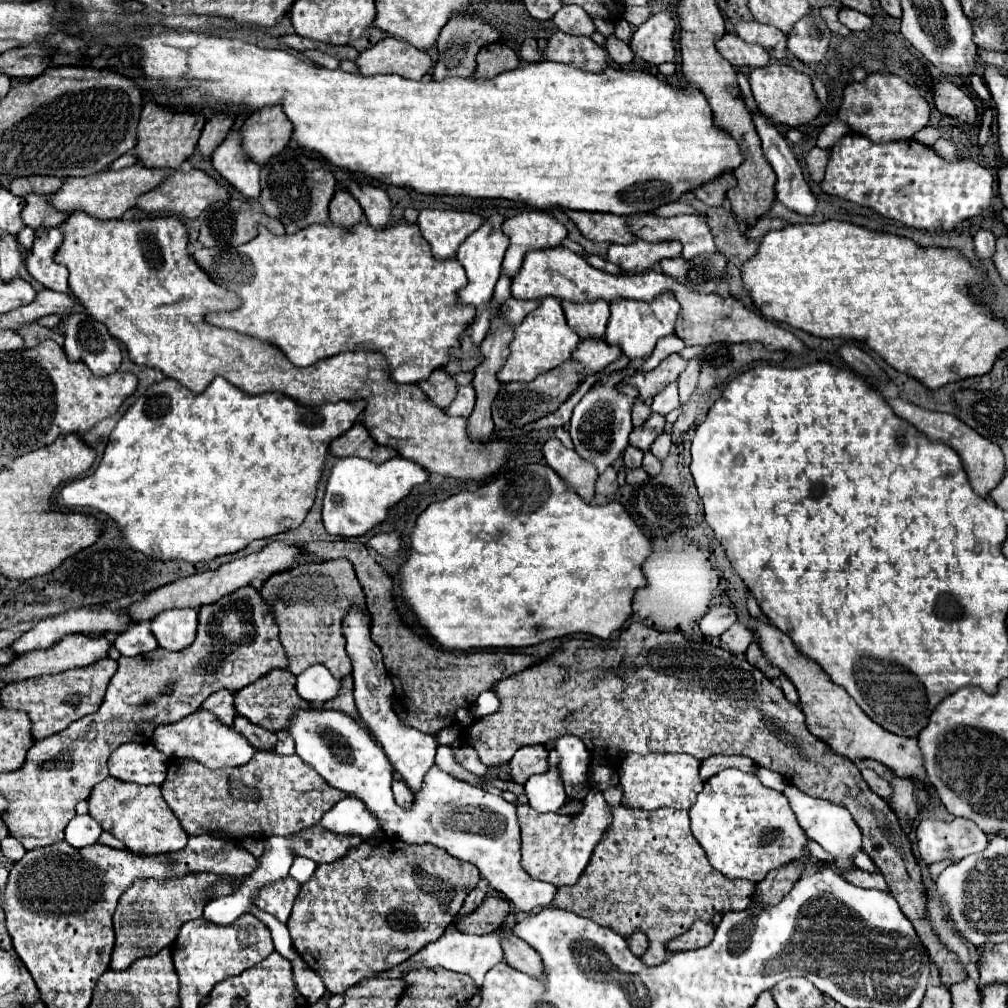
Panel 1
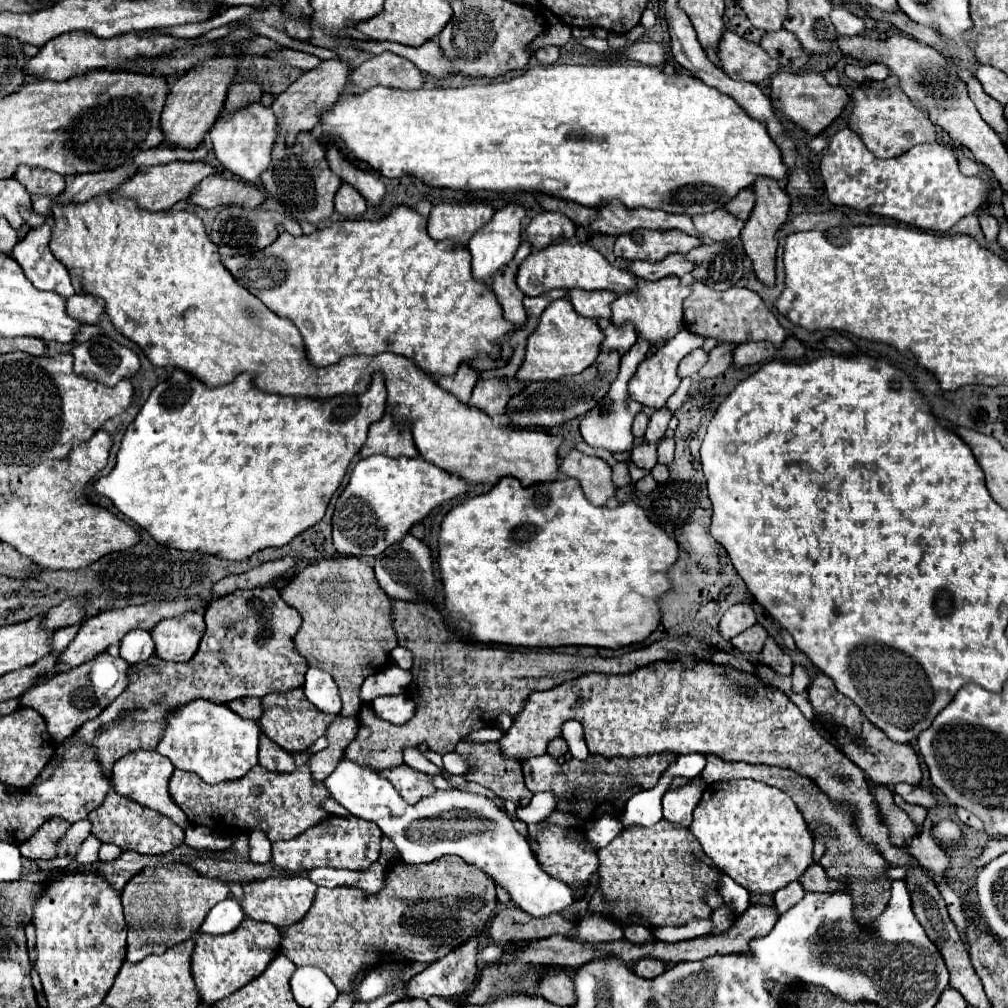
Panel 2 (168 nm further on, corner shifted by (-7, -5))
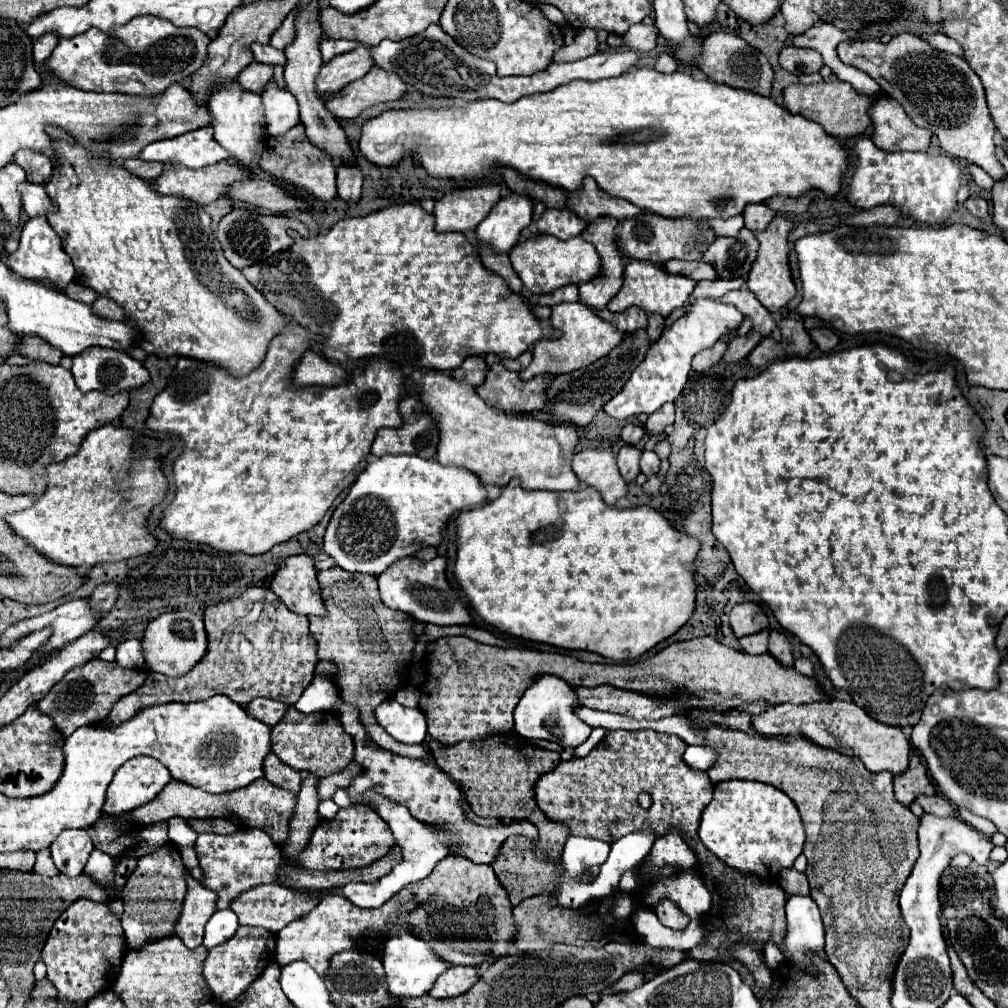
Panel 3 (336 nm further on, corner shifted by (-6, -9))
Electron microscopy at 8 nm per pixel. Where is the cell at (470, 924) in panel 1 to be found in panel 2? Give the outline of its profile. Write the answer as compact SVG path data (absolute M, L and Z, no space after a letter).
M516 905L504 907L492 919L488 933L490 937L500 943L522 943L522 941L536 941L542 937L550 937L554 933L568 935L574 929L574 921L562 917L562 913L552 913L548 917L536 919L526 911L520 911Z

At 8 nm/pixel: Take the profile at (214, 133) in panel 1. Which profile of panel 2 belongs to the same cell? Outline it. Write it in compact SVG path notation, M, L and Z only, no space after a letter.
M240 81L240 83L234 83L228 91L228 97L226 97L226 105L224 105L224 111L236 111L236 109L242 109L254 101L260 101L262 97L262 87L258 81Z

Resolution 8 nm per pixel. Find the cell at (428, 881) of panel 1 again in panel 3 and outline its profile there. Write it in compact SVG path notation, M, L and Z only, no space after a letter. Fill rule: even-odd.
M447 855L439 865L435 865L429 877L403 887L391 901L377 909L361 909L343 895L325 893L307 917L289 923L277 933L275 961L281 967L293 961L305 961L323 977L333 955L345 949L379 953L387 943L387 929L391 925L401 925L415 931L439 959L453 965L475 967L507 953L509 941L515 933L511 909L507 893L499 887L499 881L489 865L473 863L463 855ZM367 931L377 933L377 937L369 939L365 935Z

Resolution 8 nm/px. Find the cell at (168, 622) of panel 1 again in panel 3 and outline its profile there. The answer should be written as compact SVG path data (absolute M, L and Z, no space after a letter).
M191 611L163 613L161 617L153 619L145 629L143 649L145 649L145 663L151 671L157 671L169 677L181 677L195 663L199 663L207 651L207 633L203 627L203 619Z

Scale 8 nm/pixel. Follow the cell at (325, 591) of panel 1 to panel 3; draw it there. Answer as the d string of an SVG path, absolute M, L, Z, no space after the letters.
M331 567L325 571L317 573L317 581L321 587L321 595L323 595L323 603L327 607L327 615L323 617L309 617L311 623L311 635L317 641L317 657L319 661L331 661L337 667L337 675L335 675L335 685L341 693L341 699L347 701L349 705L355 705L359 709L359 721L365 727L369 739L373 739L379 747L403 755L403 757L413 757L413 759L421 759L425 763L435 763L435 759L423 749L423 745L405 745L397 739L393 739L377 721L375 721L375 707L379 703L383 703L385 699L391 699L397 689L401 689L407 683L407 675L411 669L411 651L415 647L413 641L413 623L415 619L411 615L405 615L403 611L395 611L383 605L383 601L379 599L379 591L377 591L377 579L373 575L361 575L361 573L349 573L341 567Z

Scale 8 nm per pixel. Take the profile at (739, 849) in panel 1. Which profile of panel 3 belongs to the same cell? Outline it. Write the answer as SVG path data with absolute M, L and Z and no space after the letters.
M723 781L715 785L711 803L703 809L699 825L701 843L729 867L743 871L745 875L755 875L763 881L777 881L783 869L791 869L793 861L803 853L805 831L795 803L779 789L759 783L759 781Z

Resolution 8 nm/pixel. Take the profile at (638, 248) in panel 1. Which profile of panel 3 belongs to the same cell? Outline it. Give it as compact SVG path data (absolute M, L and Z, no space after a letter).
M655 213L641 215L641 219L629 219L627 223L621 223L619 227L619 239L621 239L621 253L629 259L637 261L651 261L655 265L661 265L669 259L687 259L697 261L703 251L715 241L713 231L709 225L703 225L705 221L691 221L691 219L667 219Z

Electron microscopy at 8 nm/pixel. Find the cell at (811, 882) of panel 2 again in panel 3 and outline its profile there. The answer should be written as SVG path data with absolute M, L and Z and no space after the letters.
M787 869L783 871L783 875L779 875L779 881L777 881L785 893L789 895L809 895L809 883L807 883L807 877L805 873L799 873L795 869Z

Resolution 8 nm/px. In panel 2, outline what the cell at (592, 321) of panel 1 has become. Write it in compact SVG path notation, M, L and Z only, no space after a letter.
M572 289L568 291L570 301L576 309L576 313L584 315L584 317L592 317L592 319L610 319L612 311L610 311L610 303L618 297L614 291L580 291L580 289Z

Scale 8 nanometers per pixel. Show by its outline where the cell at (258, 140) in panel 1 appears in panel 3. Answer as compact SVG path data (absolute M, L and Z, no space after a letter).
M357 47L351 53L339 55L323 63L321 73L315 79L317 95L321 99L327 99L329 95L339 93L349 81L363 77L371 67L373 67L373 61L369 57L369 51L363 47Z

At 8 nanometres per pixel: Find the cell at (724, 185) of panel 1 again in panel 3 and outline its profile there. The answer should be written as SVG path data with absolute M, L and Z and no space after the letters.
M749 203L743 209L743 217L745 217L745 227L751 231L761 231L767 227L769 219L773 217L773 209L769 209L765 203Z

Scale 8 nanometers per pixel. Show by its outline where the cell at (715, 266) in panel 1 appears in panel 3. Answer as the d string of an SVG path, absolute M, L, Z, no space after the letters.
M743 227L737 237L717 237L703 253L701 261L713 265L719 279L739 279L747 277L751 263L757 257L757 247L755 233Z

